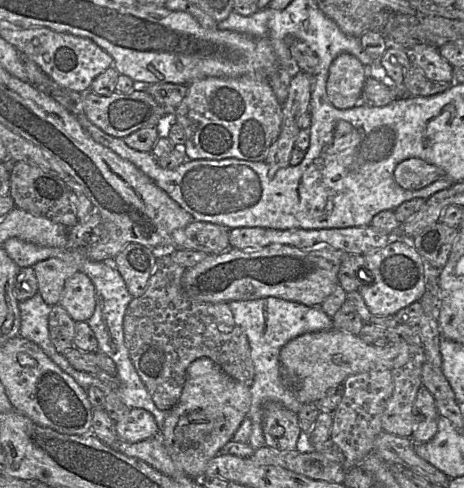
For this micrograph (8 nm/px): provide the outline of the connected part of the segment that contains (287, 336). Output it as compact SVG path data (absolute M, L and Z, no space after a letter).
M265 297L254 300L230 301L228 305L236 324L247 336L251 358L254 363L254 381L250 386L251 404L248 417L252 422L252 431L248 440L250 446L257 450L266 446L262 428L262 408L268 401L281 404L288 410L298 414L303 404L298 401L292 386L286 380L280 365L281 348L290 340L311 332L319 332L334 328L332 318L320 307L306 306L295 301L277 297Z

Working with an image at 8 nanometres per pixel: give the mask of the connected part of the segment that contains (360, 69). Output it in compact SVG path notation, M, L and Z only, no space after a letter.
M341 53L329 67L326 92L337 109L349 109L361 102L365 85L365 68L353 55Z

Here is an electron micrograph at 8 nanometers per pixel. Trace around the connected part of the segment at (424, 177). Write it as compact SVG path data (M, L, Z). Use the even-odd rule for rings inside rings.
M409 158L396 166L394 179L406 190L419 190L437 180L448 178L441 168L419 158Z

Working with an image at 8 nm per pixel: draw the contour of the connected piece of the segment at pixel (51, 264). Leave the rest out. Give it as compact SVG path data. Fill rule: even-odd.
M56 257L39 261L32 268L37 279L38 293L49 306L59 303L66 280L79 271L77 265Z

